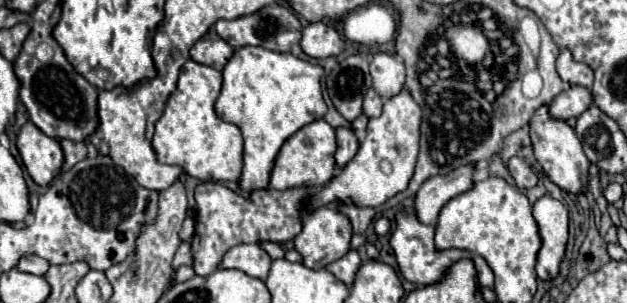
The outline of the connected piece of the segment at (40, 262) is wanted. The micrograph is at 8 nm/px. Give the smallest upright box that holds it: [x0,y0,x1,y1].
[16,255,50,275]

